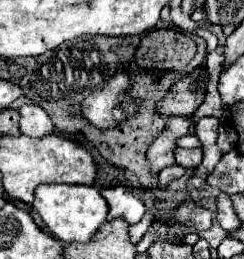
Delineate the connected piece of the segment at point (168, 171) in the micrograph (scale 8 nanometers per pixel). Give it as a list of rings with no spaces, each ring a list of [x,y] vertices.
[[[179,165],[167,167],[160,173],[160,189],[164,189],[171,181],[180,178],[184,173],[185,169]]]

